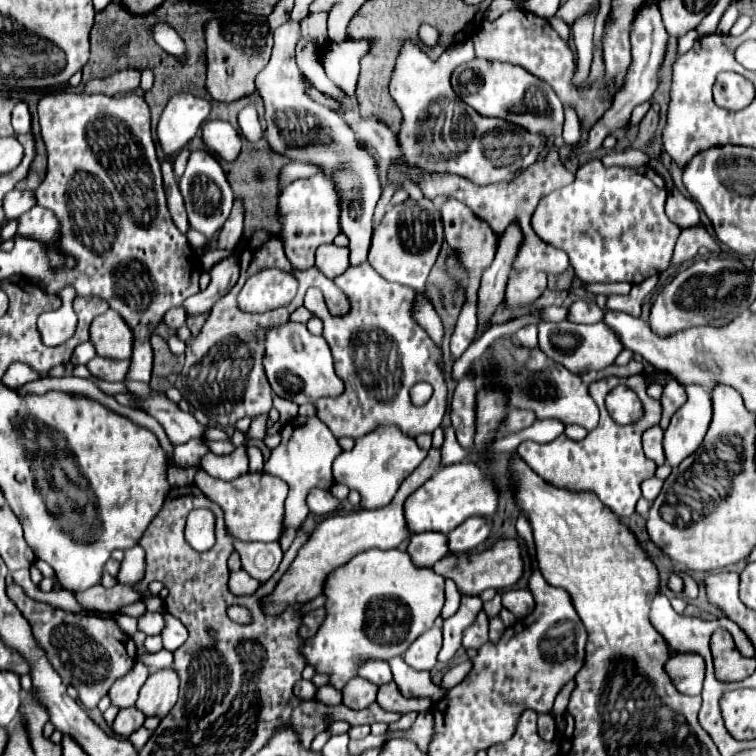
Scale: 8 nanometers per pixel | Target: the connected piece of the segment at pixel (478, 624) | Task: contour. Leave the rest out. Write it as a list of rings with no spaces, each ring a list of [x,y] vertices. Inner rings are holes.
[[[481,609],[477,619],[463,631],[463,649],[471,649],[471,647],[479,649],[481,645],[485,645],[489,641],[487,631],[489,631],[489,619]]]

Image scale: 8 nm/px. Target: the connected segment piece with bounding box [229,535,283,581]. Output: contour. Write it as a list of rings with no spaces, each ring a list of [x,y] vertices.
[[[233,535],[229,537],[233,539],[235,551],[241,555],[243,569],[251,577],[255,577],[257,581],[265,581],[277,571],[283,557],[283,549],[279,543],[245,543]]]

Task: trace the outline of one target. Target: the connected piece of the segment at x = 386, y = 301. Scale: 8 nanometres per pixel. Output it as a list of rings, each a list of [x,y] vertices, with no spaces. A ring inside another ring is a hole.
[[[367,261],[349,267],[335,279],[335,285],[349,299],[351,311],[347,315],[331,315],[319,289],[309,289],[305,295],[305,307],[323,321],[323,337],[331,347],[335,371],[345,383],[341,397],[319,399],[317,417],[335,437],[353,437],[353,431],[355,435],[365,435],[379,425],[397,425],[409,437],[433,433],[441,425],[447,407],[447,385],[439,367],[441,349],[411,317],[415,291],[381,279]],[[419,381],[427,381],[433,387],[433,395],[425,405],[415,407],[409,399],[409,389]]]

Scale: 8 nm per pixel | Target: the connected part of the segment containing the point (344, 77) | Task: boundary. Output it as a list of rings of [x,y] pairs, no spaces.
[[[343,41],[329,43],[323,55],[323,67],[333,83],[341,85],[347,93],[355,93],[355,83],[359,75],[359,59],[367,51],[367,41]]]

